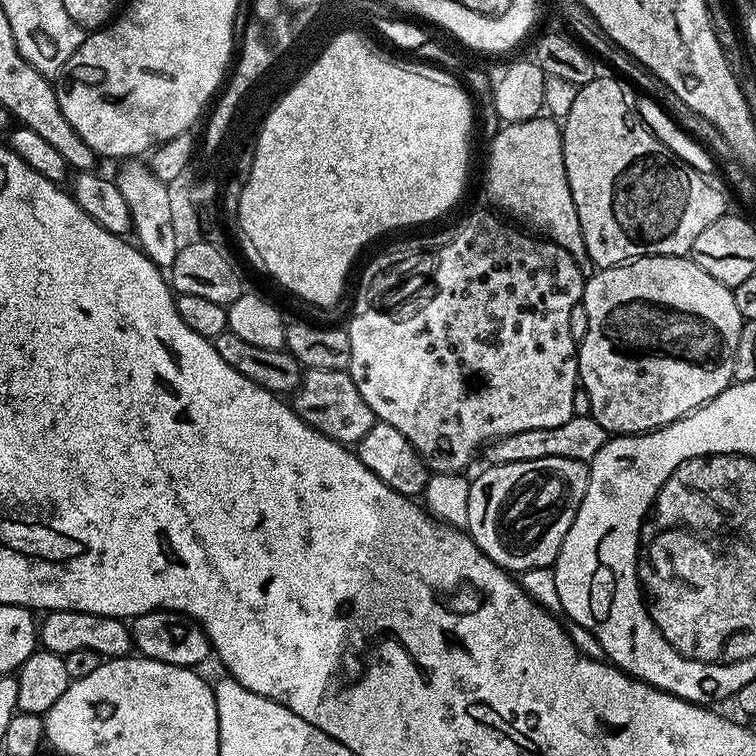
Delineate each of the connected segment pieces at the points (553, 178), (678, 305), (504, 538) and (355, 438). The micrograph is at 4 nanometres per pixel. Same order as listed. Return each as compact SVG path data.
M537 118L519 120L516 124L505 123L503 127L493 138L492 149L488 152L489 198L501 213L509 212L513 221L529 224L524 226L562 246L562 250L576 259L580 269L591 269L593 263L582 238L582 222L578 222L578 210L574 210L574 198L566 178L561 125L552 118Z
M641 256L638 260L631 260L626 264L617 264L614 268L604 268L593 271L587 277L584 286L584 298L582 301L582 312L584 308L584 337L581 335L578 340L578 351L576 353L576 367L578 369L578 384L584 392L588 395L588 404L590 407L590 415L602 425L610 434L639 434L641 432L650 432L653 428L663 428L666 424L672 424L676 420L682 419L684 416L690 415L695 408L701 408L706 402L710 402L714 397L733 383L732 375L734 374L734 354L738 354L738 334L742 330L744 320L738 314L738 306L734 302L734 294L732 289L728 288L722 282L718 282L718 278L710 278L710 274L706 274L706 270L702 270L702 266L698 266L688 256Z
M538 458L534 462L514 462L513 464L494 464L485 467L485 472L477 480L473 479L468 485L468 523L466 531L472 537L472 541L487 554L492 561L509 574L523 574L531 568L552 568L556 563L560 547L564 541L565 534L570 530L578 510L582 506L582 498L588 489L589 465L582 460L571 460L570 458Z
M307 369L301 375L300 387L294 393L294 407L300 417L314 430L326 434L339 444L355 446L377 424L374 410L366 406L362 394L358 394L358 386L354 386L352 375L348 371Z

